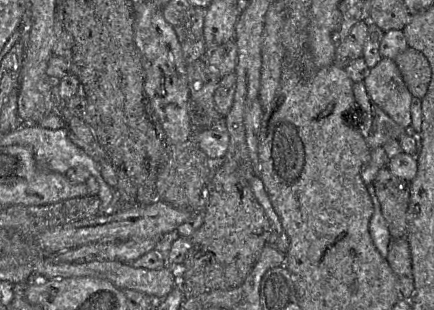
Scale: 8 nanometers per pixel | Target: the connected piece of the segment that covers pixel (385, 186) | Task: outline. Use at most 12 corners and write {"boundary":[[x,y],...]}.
{"boundary":[[385,167],[374,187],[393,240],[406,239],[410,183]]}

